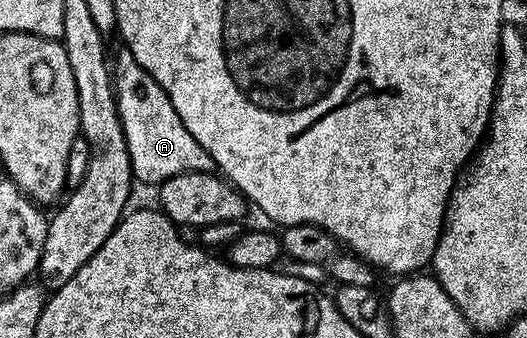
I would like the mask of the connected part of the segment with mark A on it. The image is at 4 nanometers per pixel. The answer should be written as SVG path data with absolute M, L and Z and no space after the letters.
M126 46L120 47L120 52L113 56L113 87L132 174L138 183L158 186L177 174L209 172L215 168L205 146L185 130L185 122L181 122L181 114L173 110L169 94L157 86Z

